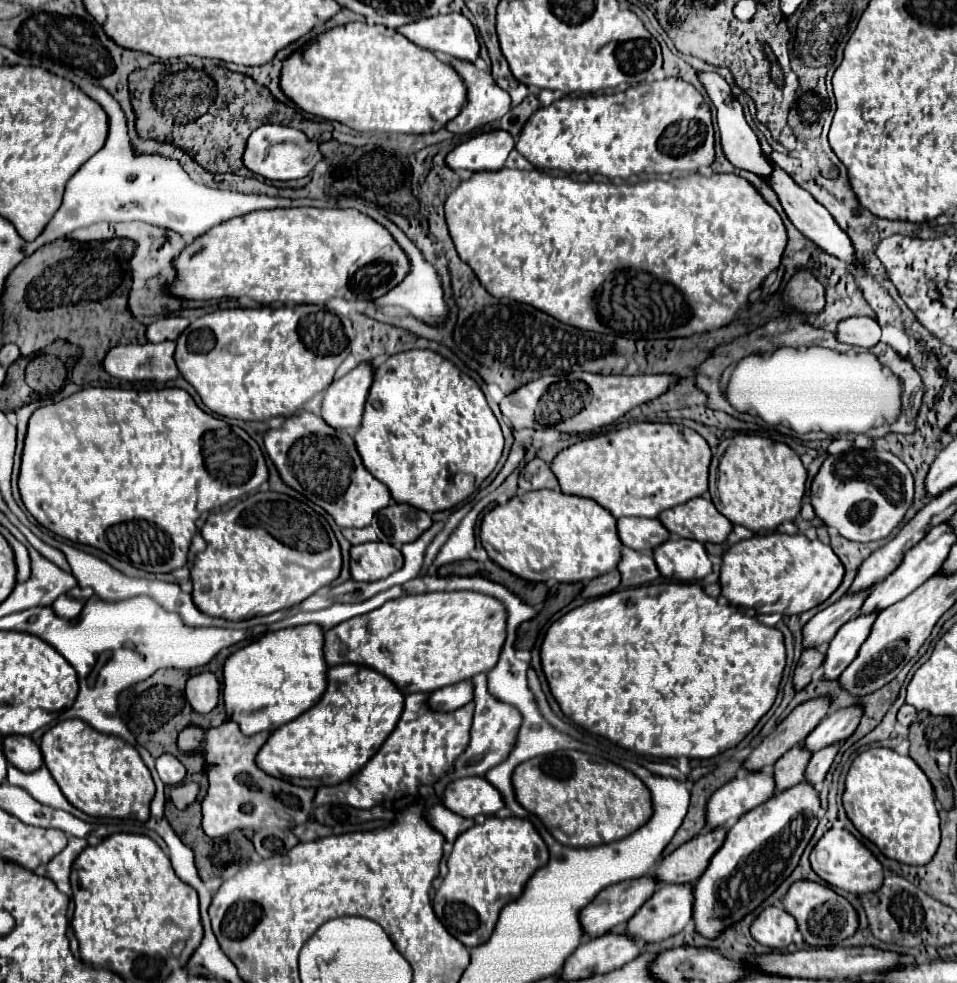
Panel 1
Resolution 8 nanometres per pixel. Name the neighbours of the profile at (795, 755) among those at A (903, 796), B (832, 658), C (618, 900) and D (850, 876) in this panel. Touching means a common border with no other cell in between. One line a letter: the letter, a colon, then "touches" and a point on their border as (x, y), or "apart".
A: apart
B: apart
C: apart
D: apart

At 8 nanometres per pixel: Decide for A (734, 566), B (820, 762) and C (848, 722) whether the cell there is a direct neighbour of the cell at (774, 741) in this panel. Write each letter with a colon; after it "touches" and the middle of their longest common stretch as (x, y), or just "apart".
A: apart
B: apart
C: touches (815, 727)

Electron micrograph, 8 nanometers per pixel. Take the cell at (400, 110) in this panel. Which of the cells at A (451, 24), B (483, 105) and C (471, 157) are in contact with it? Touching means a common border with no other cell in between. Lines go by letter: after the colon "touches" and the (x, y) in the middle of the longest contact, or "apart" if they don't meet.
A: touches (412, 41)
B: touches (466, 92)
C: apart

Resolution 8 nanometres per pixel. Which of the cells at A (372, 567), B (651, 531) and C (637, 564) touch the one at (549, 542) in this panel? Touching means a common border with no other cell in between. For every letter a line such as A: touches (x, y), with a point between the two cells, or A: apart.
A: apart
B: touches (618, 533)
C: touches (621, 556)

